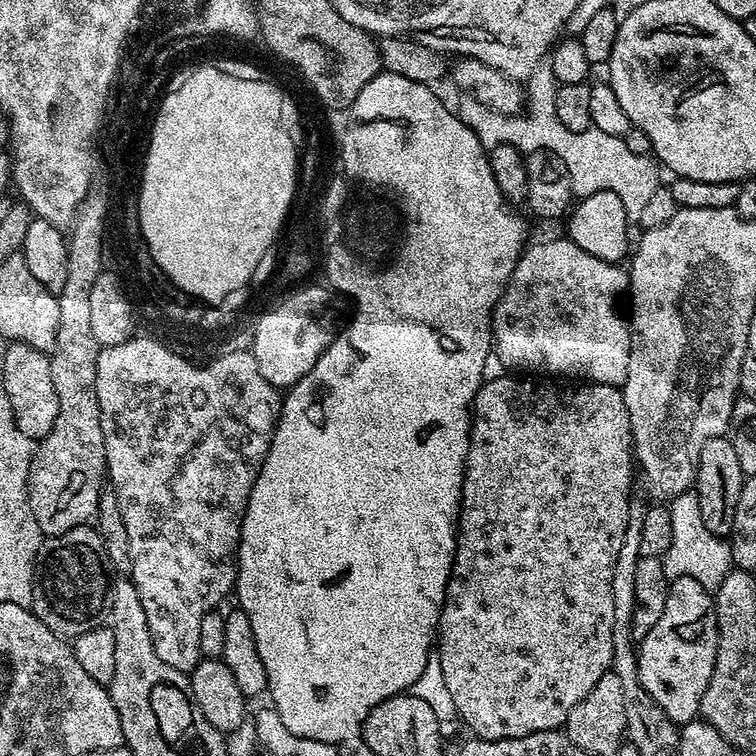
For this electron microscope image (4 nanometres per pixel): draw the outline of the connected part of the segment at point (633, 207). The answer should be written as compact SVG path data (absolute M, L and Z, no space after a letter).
M545 62L538 65L526 81L526 111L521 115L507 116L490 110L471 94L461 95L461 100L456 104L457 89L448 82L439 85L438 98L448 108L454 109L460 120L470 126L470 130L474 130L485 150L499 144L509 144L522 153L537 148L550 150L558 154L558 158L566 162L566 170L570 170L573 197L596 198L601 194L611 194L624 203L629 221L639 221L648 199L662 184L662 180L656 177L656 168L651 164L653 161L647 156L632 153L623 138L602 134L602 130L597 128L591 127L581 132L566 130L566 126L558 122L558 114L554 110L557 87L551 63Z

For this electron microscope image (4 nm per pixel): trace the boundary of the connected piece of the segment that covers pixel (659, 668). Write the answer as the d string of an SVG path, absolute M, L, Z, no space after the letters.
M677 576L669 583L662 618L654 622L654 630L639 641L636 653L640 685L662 706L677 726L689 724L700 716L700 703L710 674L714 674L714 658L718 650L716 602L713 593L694 582L694 578Z

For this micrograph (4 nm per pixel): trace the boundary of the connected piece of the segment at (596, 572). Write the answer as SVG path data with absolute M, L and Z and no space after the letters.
M505 374L485 380L472 403L472 429L468 431L468 457L460 495L460 519L456 525L453 577L446 586L438 629L438 655L450 690L451 707L456 707L457 714L472 731L469 733L482 740L513 740L535 732L563 729L570 710L574 710L574 706L594 690L598 678L611 669L614 593L610 590L610 582L634 503L633 497L628 497L632 492L634 453L630 414L626 410L623 391L614 384L580 382L575 385L577 388L559 388L556 385L559 383L544 378L515 380L512 376L515 375Z

